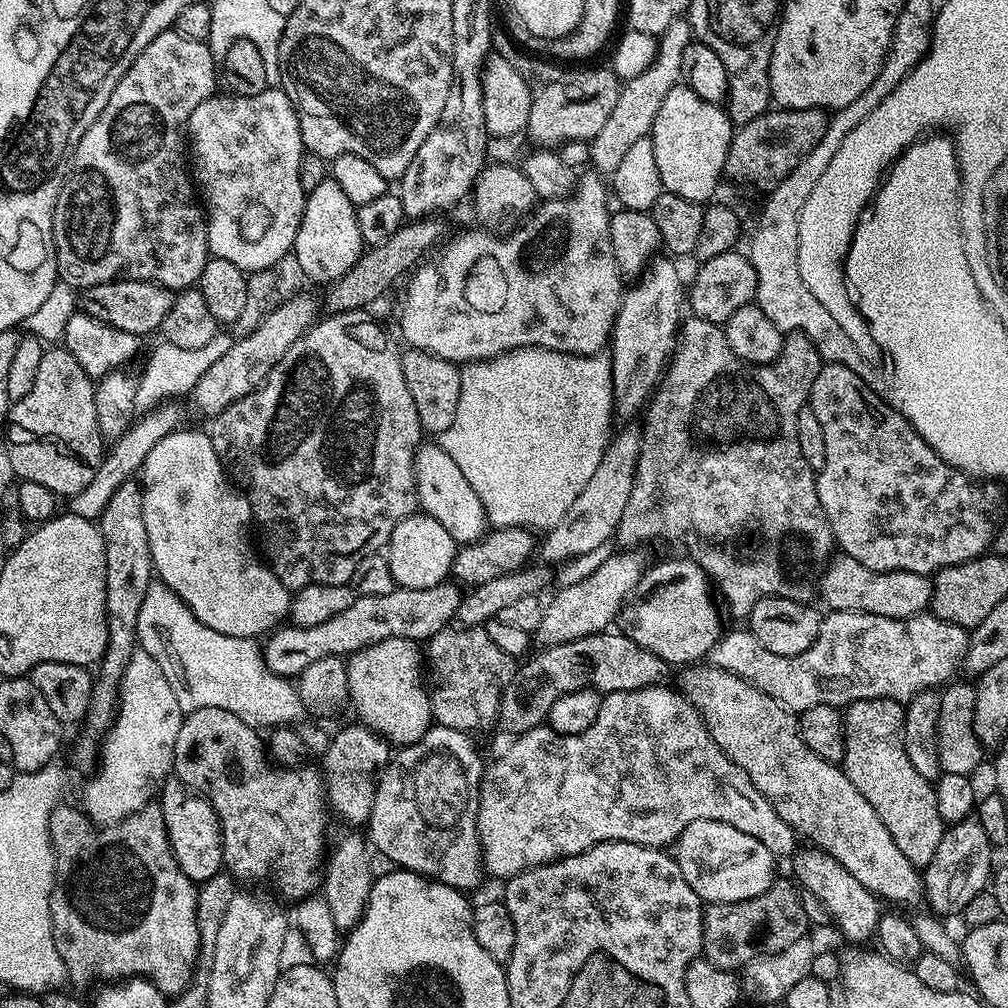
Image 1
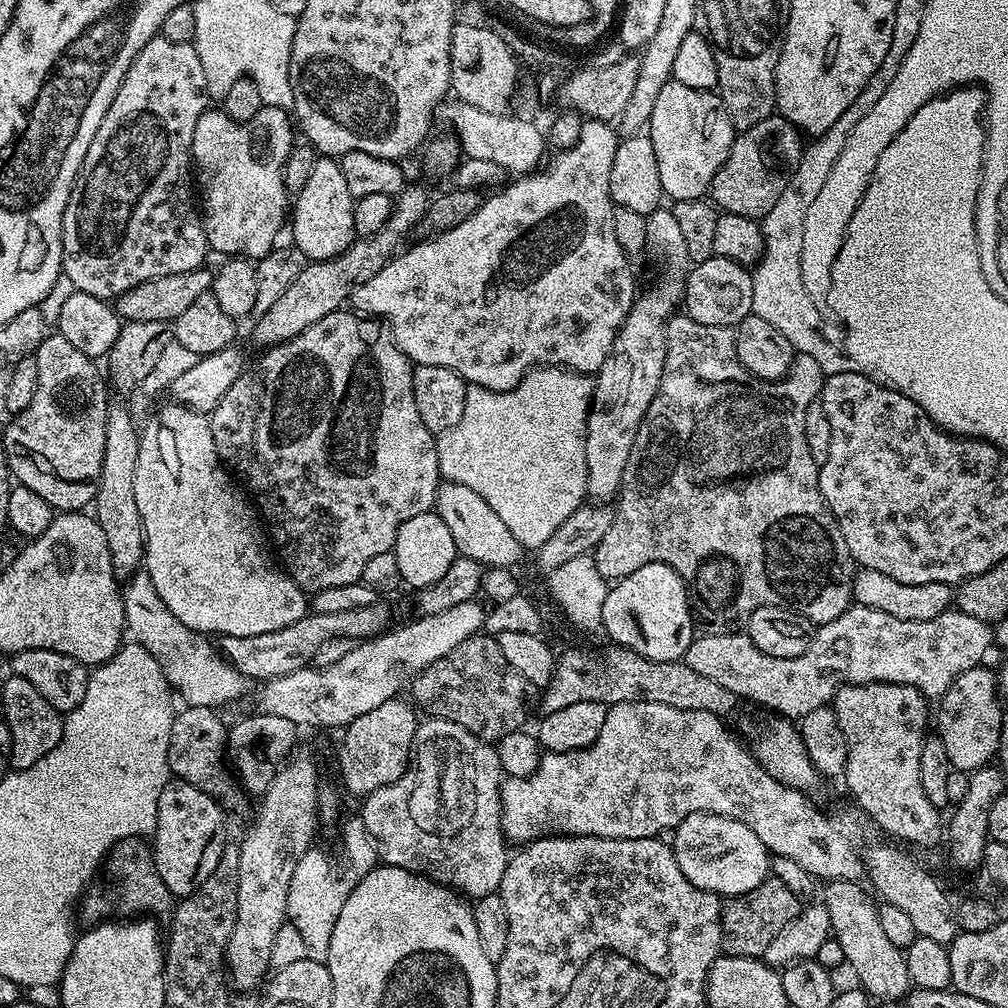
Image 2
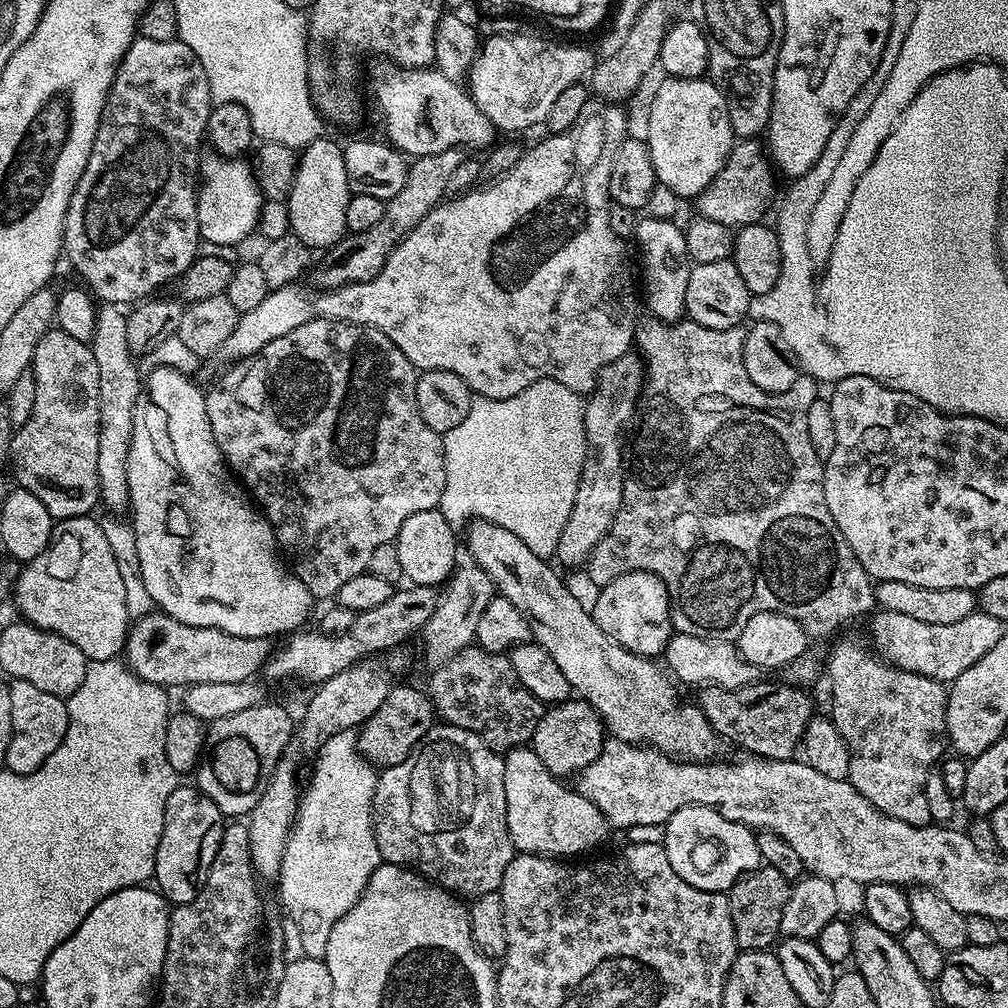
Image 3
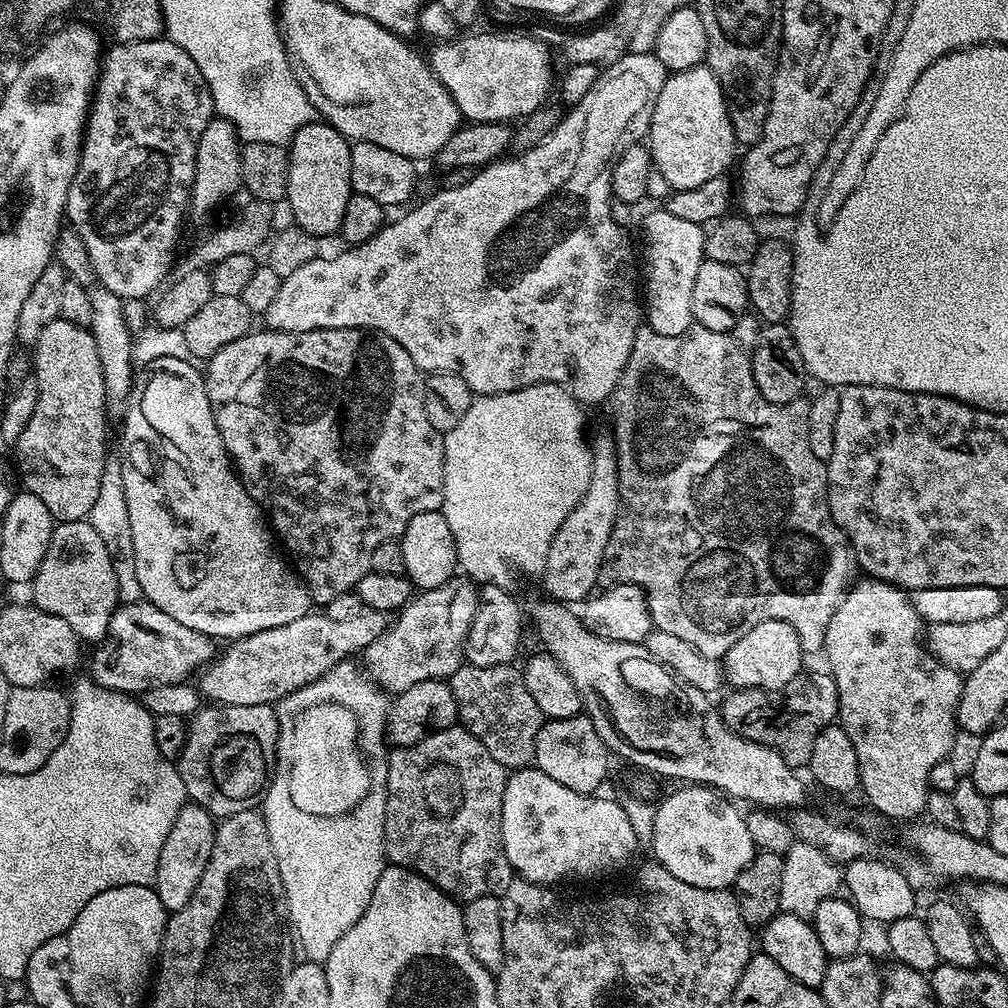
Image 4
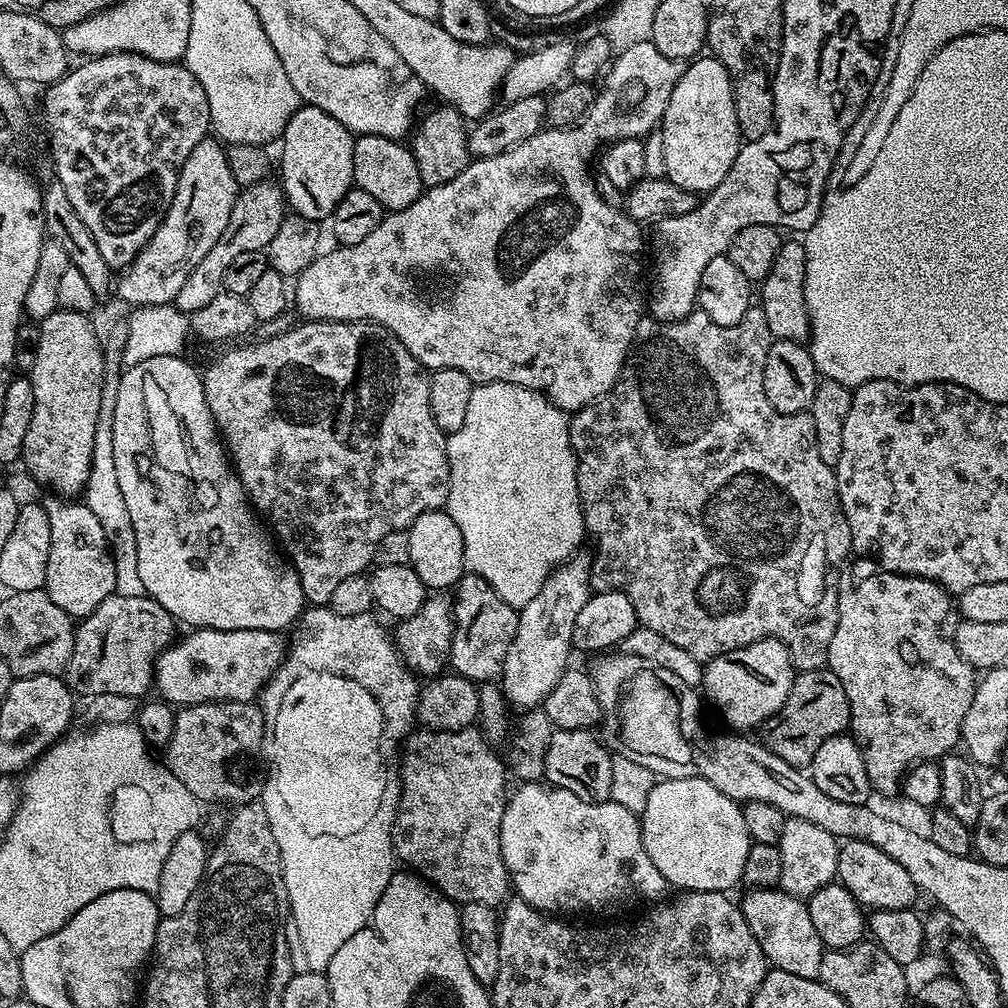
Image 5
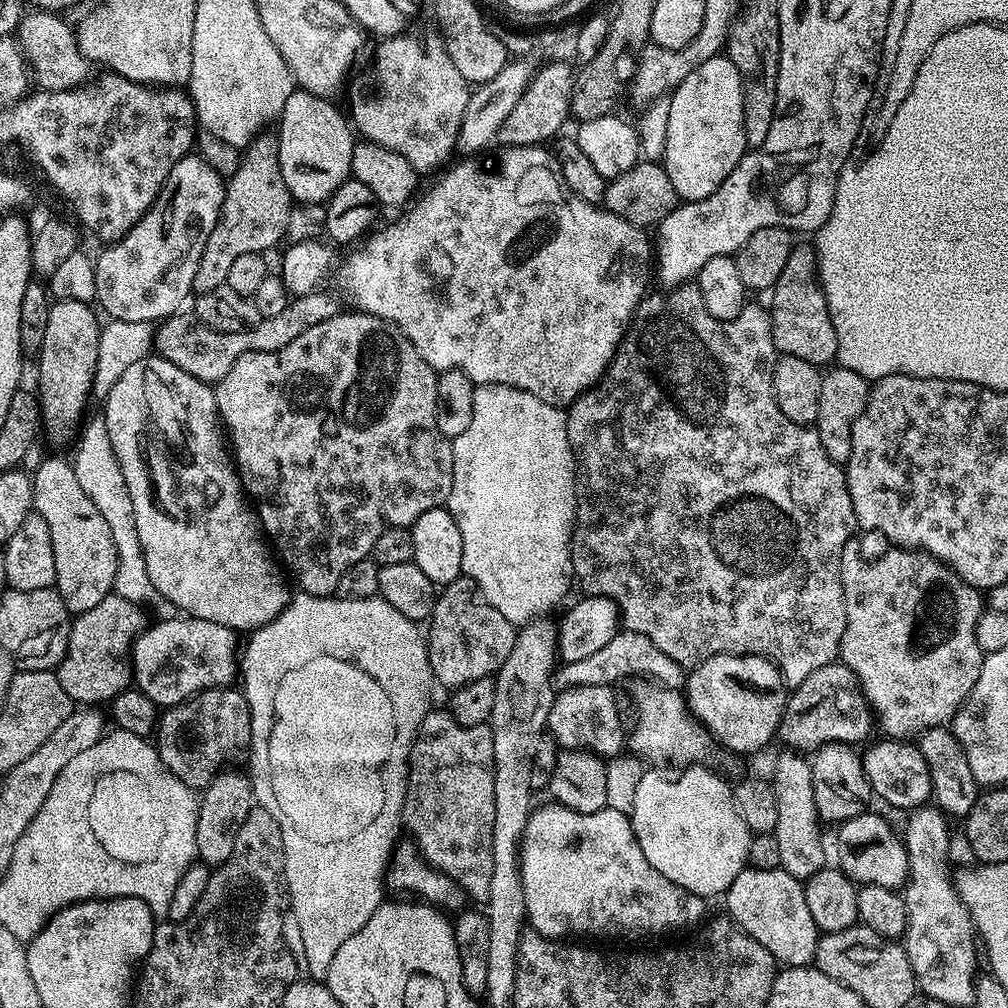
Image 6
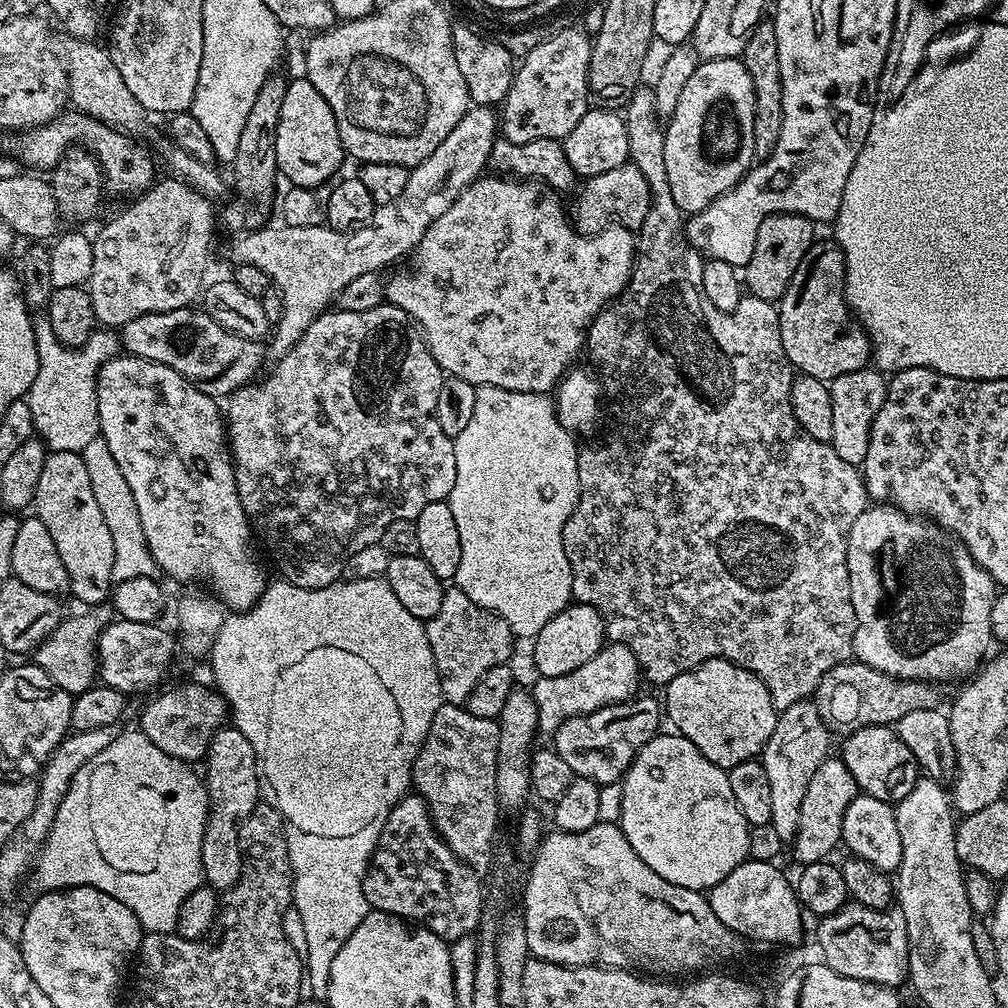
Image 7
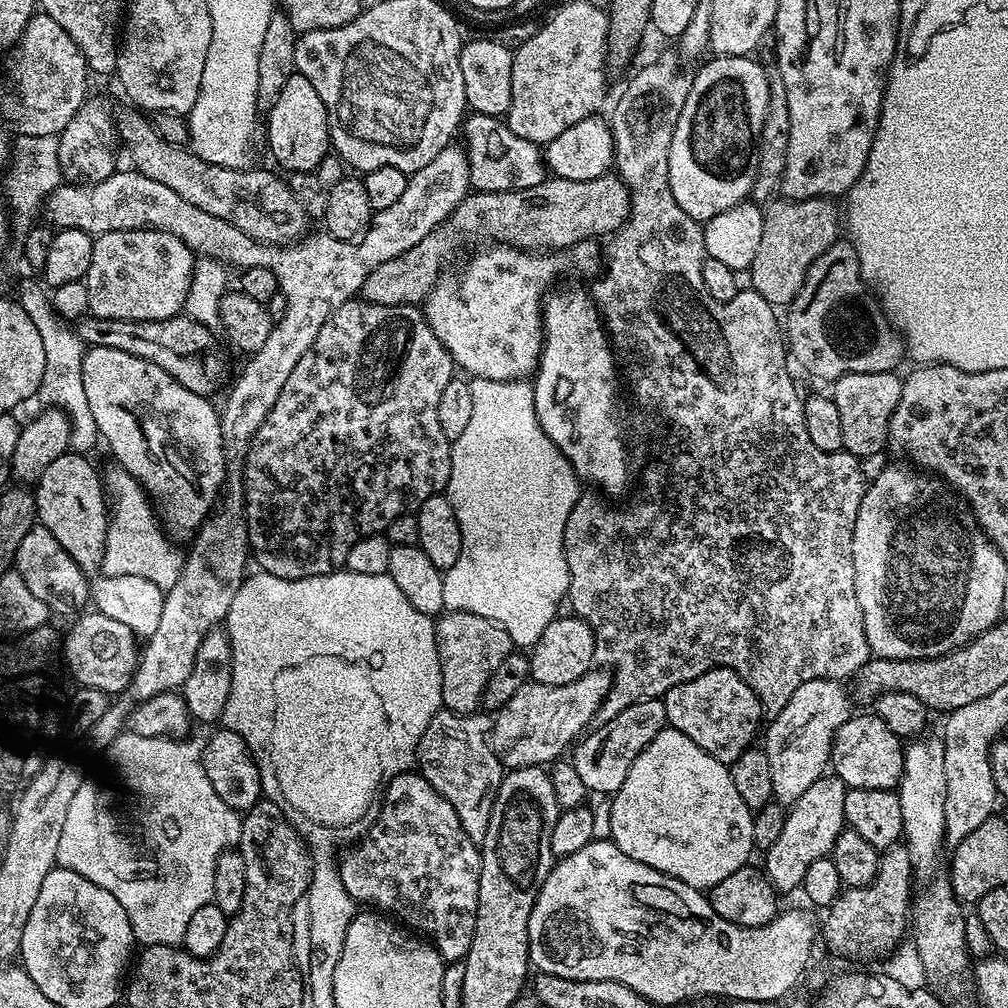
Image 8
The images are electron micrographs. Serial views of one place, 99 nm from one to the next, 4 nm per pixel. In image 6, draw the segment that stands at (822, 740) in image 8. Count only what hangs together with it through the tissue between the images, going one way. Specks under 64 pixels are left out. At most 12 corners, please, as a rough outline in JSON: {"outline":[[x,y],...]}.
{"outline":[[784,750],[770,783],[780,867],[801,882],[826,866],[812,765]]}

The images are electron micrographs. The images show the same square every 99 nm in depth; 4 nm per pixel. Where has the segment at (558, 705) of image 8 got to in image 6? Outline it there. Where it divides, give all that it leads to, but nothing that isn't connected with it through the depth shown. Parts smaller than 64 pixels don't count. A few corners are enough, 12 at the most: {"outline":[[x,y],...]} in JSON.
{"outline":[[621,630],[602,650],[561,663],[557,689],[627,676],[683,689],[685,665],[646,634]]}

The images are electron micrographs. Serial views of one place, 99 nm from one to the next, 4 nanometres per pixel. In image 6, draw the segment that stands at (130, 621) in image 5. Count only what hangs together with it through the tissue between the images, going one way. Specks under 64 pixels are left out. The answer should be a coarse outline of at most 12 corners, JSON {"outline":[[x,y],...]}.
{"outline":[[111,592],[73,619],[56,668],[73,703],[131,685],[128,651],[146,626]]}

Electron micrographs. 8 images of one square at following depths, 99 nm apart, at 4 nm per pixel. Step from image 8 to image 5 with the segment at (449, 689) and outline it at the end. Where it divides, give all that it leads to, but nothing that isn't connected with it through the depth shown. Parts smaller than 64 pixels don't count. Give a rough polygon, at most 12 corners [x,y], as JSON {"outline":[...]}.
{"outline":[[478,574],[451,605],[448,664],[492,682],[518,630],[512,608]]}

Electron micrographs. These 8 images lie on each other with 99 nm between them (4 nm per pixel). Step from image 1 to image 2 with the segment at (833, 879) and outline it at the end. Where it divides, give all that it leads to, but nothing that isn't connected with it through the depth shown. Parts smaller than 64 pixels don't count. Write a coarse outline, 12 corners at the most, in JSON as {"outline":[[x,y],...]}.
{"outline":[[854,880],[823,885],[834,939],[869,997],[910,991],[903,951]]}

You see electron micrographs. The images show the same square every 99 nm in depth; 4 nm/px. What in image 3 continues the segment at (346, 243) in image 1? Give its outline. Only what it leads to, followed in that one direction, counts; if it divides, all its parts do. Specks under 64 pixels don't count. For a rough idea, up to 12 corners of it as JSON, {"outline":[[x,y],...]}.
{"outline":[[321,138],[299,153],[286,201],[291,235],[313,250],[343,240],[344,149]]}

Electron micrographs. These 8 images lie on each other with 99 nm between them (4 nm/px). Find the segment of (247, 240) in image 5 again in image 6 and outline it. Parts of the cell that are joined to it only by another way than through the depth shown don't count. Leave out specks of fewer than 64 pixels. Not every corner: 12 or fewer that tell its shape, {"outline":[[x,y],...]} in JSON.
{"outline":[[261,130],[224,185],[191,291],[288,235],[279,135]]}

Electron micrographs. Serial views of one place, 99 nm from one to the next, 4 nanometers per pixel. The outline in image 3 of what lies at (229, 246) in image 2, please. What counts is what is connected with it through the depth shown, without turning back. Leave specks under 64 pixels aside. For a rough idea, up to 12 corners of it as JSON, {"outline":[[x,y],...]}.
{"outline":[[247,159],[200,161],[201,241],[240,244],[266,199]]}

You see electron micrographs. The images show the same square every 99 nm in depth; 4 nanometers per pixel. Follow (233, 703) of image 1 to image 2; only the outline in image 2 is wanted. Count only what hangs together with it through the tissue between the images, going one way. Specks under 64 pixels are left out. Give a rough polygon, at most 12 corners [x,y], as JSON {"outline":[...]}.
{"outline":[[147,571],[122,594],[124,627],[185,705],[219,709],[244,673],[158,598]]}

